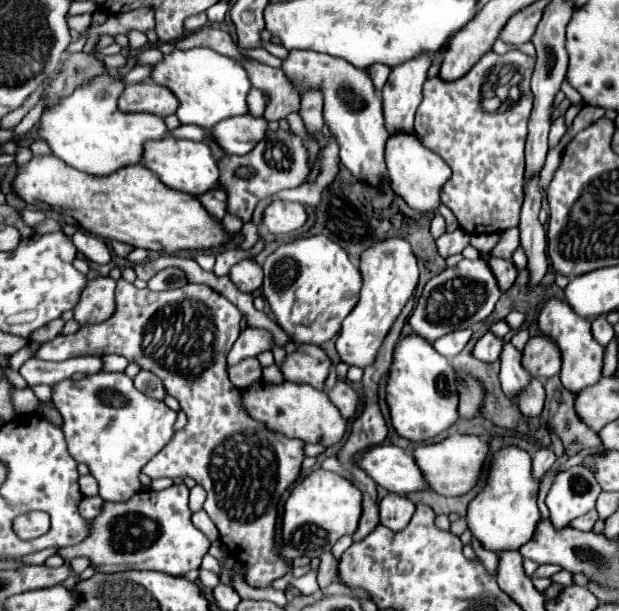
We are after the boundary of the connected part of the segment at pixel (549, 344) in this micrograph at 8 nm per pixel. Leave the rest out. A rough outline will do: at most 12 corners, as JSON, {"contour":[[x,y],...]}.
{"contour":[[531,337],[523,367],[531,377],[549,379],[561,371],[553,339]]}

